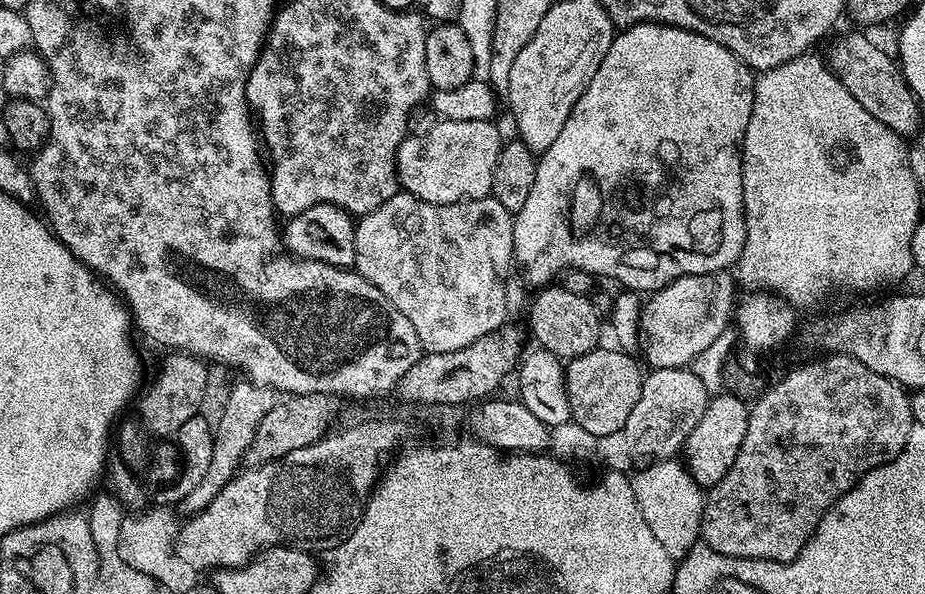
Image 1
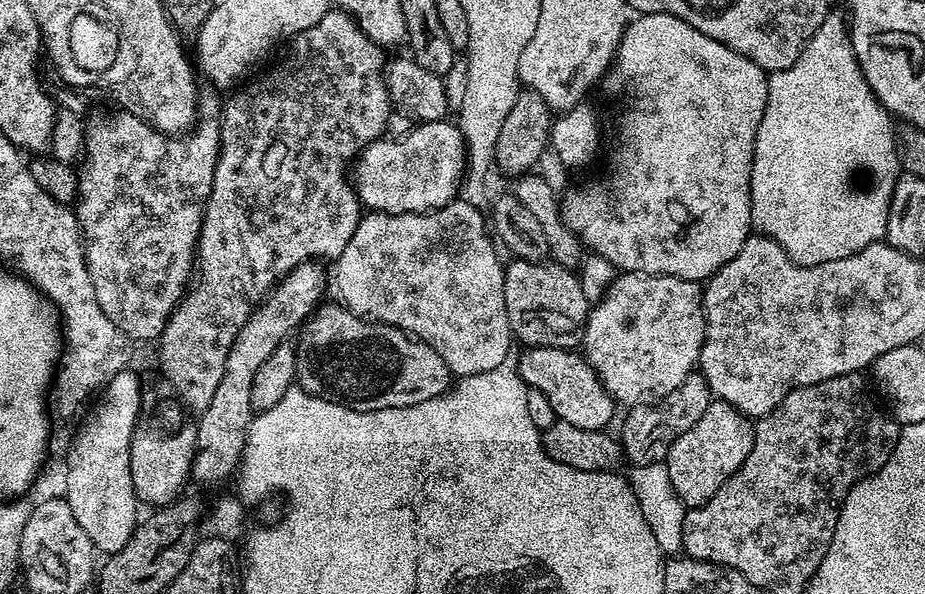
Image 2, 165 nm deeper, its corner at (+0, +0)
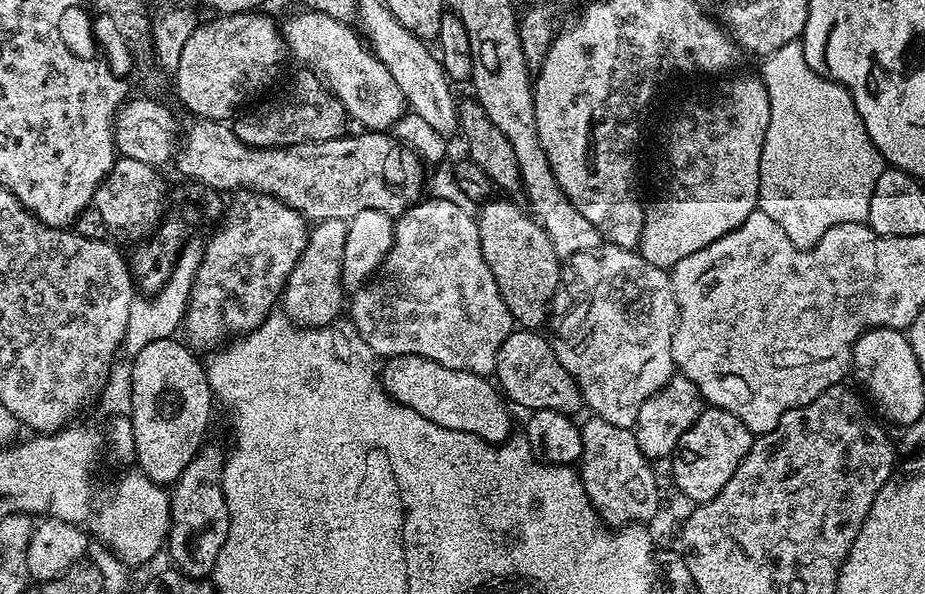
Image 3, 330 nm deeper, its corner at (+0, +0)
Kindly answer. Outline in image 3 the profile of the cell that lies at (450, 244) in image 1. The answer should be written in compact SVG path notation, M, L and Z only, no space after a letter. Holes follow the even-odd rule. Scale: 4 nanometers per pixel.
M424 198L412 205L408 211L403 212L394 220L396 229L394 230L394 242L390 254L380 263L380 268L376 271L371 280L360 285L350 296L350 319L352 325L358 330L362 342L370 346L372 355L377 358L391 358L393 356L421 356L430 358L450 370L462 370L463 372L473 372L479 376L491 377L496 370L498 362L498 350L502 350L502 342L514 330L514 321L502 294L498 290L498 282L494 282L494 274L490 274L490 266L486 266L486 258L482 258L482 242L478 238L478 226L476 216L471 212L462 210L459 206L454 206L454 202L446 202L435 198Z

